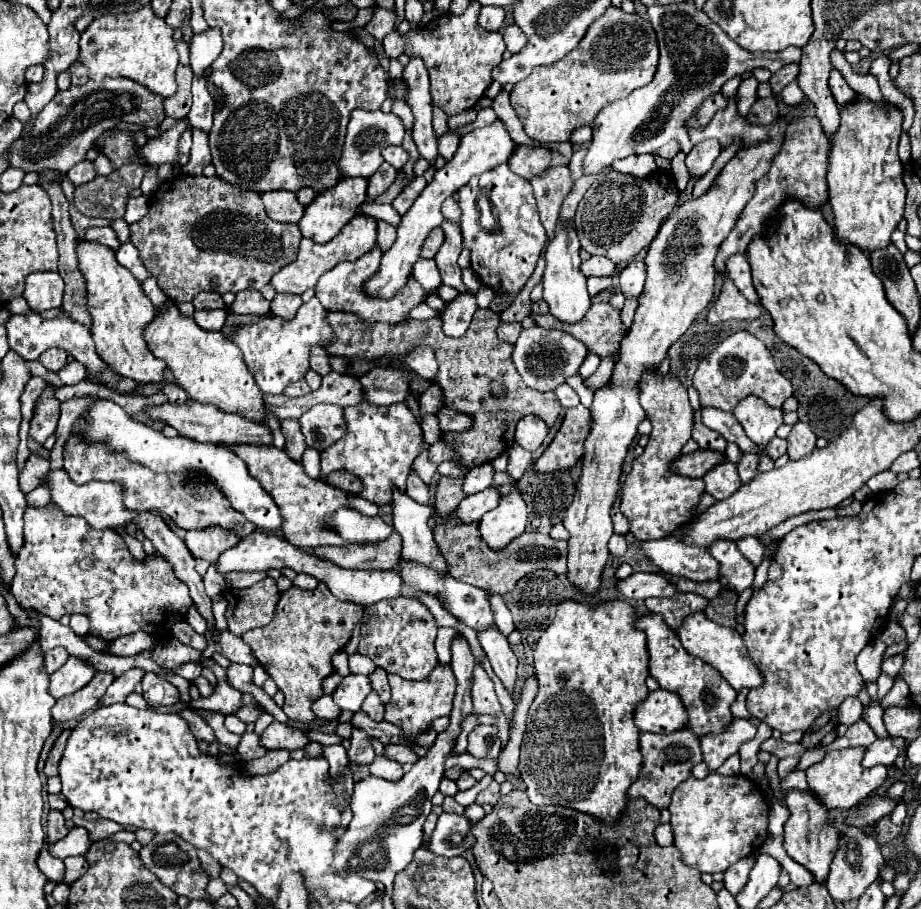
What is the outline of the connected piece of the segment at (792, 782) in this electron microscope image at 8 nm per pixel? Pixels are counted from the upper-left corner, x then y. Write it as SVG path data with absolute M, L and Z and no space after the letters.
M794 771L786 778L780 781L782 794L785 796L788 790L800 789L805 790L808 788L805 771Z

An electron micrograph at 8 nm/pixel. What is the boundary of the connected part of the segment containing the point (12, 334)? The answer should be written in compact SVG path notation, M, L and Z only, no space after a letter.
M28 310L24 314L12 314L6 322L6 330L8 330L8 342L10 342L10 348L14 352L18 352L24 360L36 360L44 350L48 348L62 348L66 350L74 360L82 362L86 366L86 380L98 384L98 374L106 370L106 364L102 362L102 358L96 354L96 348L94 348L94 340L92 340L92 334L88 328L82 328L82 324L78 322L72 322L70 318L66 318L66 314L62 312L58 318L54 320L44 320L40 318L38 312L34 310Z

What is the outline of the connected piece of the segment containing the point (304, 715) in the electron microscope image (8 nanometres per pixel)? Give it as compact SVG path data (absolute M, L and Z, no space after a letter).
M320 582L316 590L286 590L280 596L274 620L266 628L250 630L242 636L266 672L274 678L276 686L282 690L286 698L282 710L290 720L304 724L316 720L312 704L324 694L322 680L334 672L330 658L350 640L352 628L362 620L362 614L362 606L334 598Z

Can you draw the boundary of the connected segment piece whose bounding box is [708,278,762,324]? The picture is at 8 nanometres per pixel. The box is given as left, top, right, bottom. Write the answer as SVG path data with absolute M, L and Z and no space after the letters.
M730 278L724 280L722 292L716 298L716 302L712 304L712 308L708 310L708 322L710 324L718 324L730 318L740 318L740 320L754 320L762 314L760 304L748 302L738 288L734 286L734 282Z

